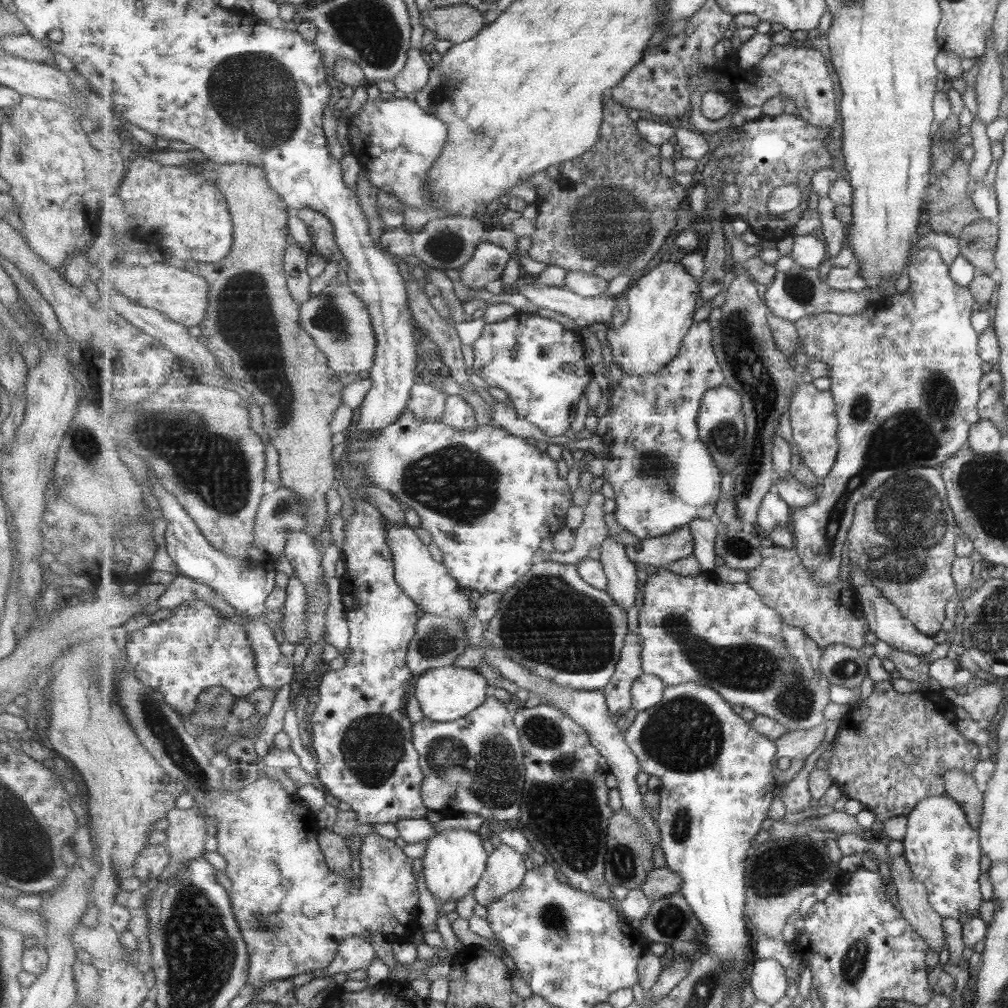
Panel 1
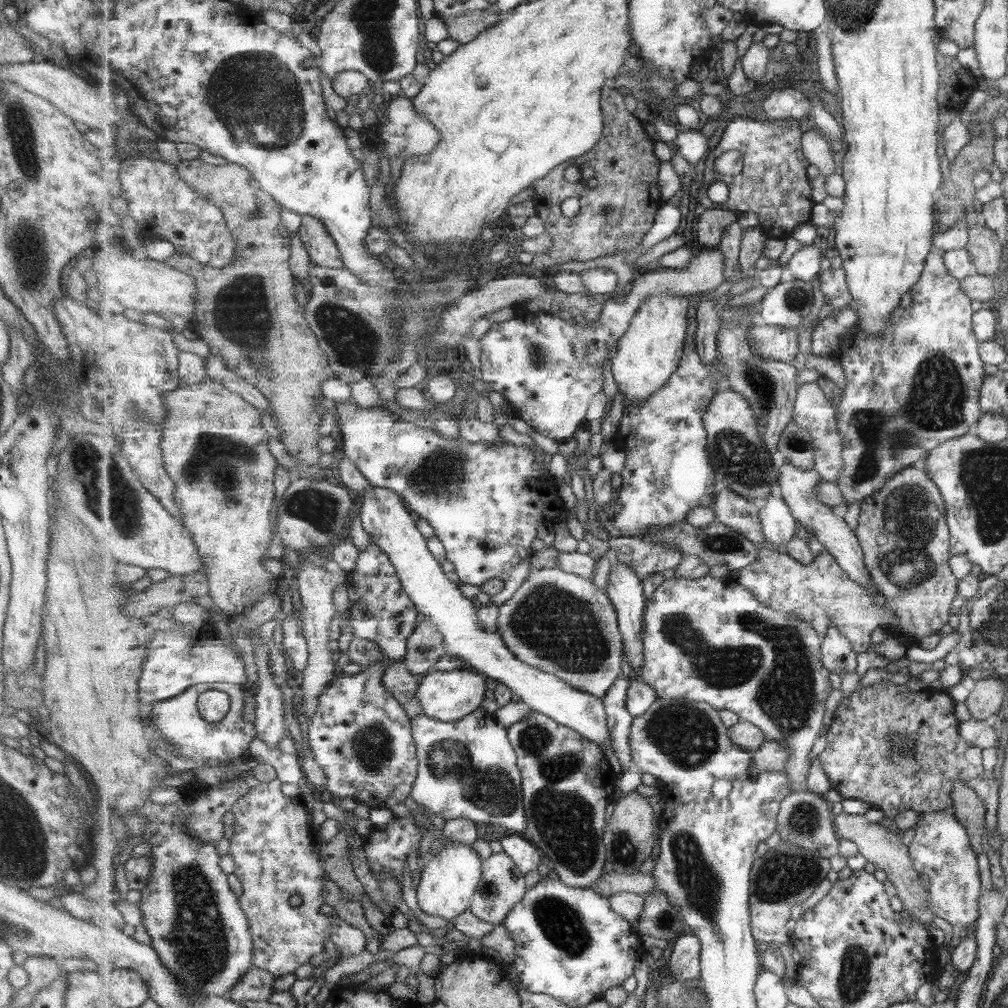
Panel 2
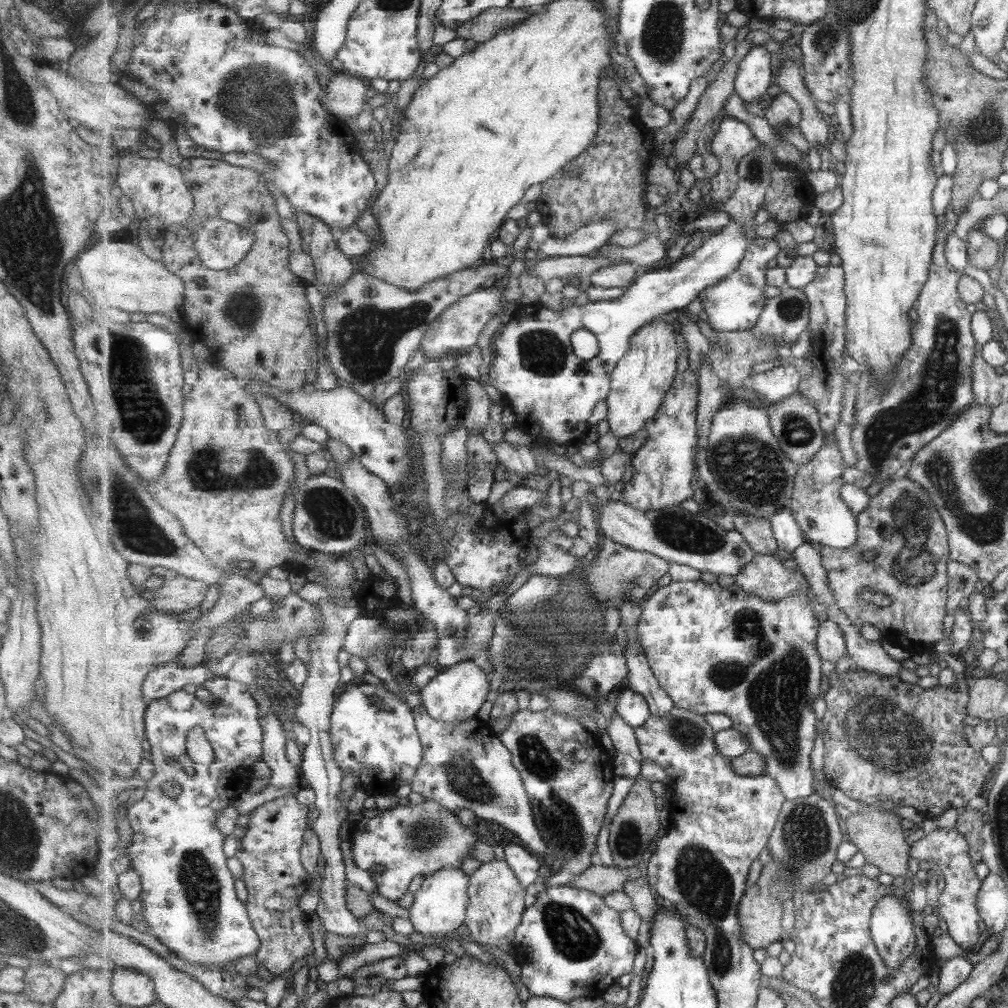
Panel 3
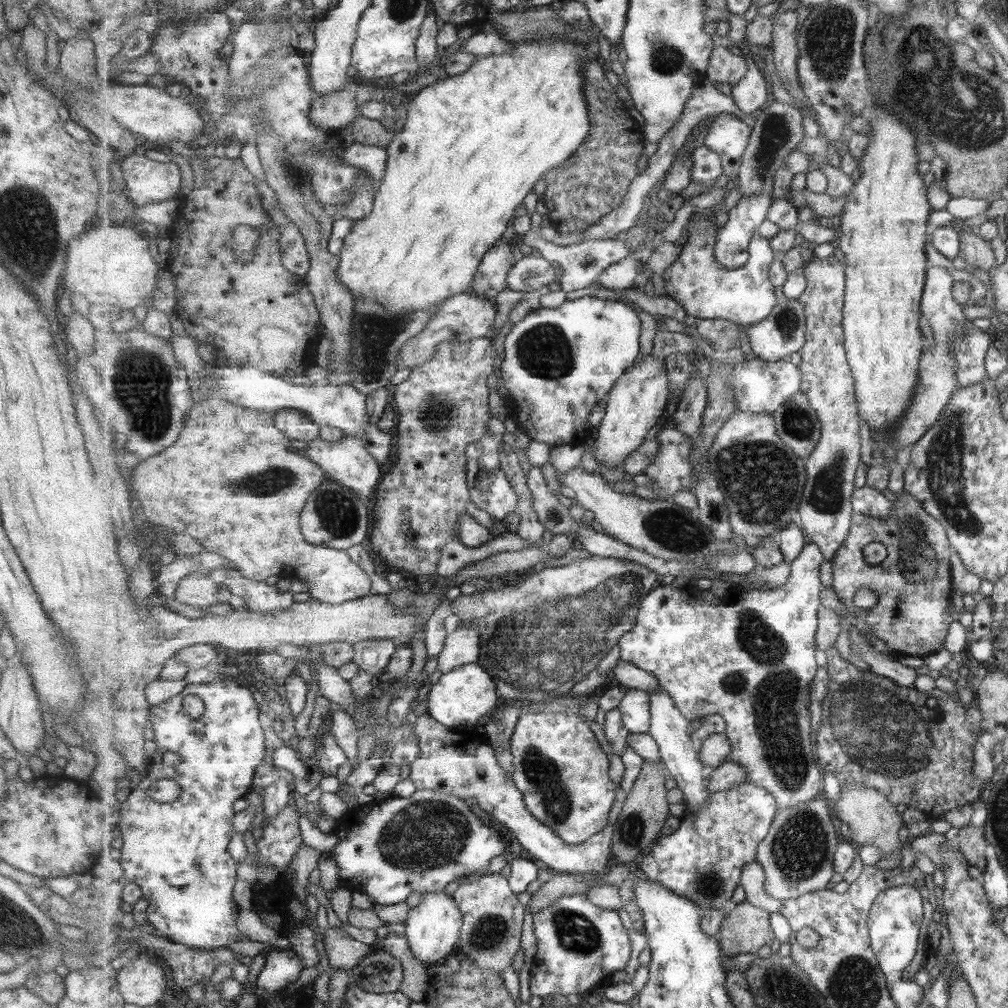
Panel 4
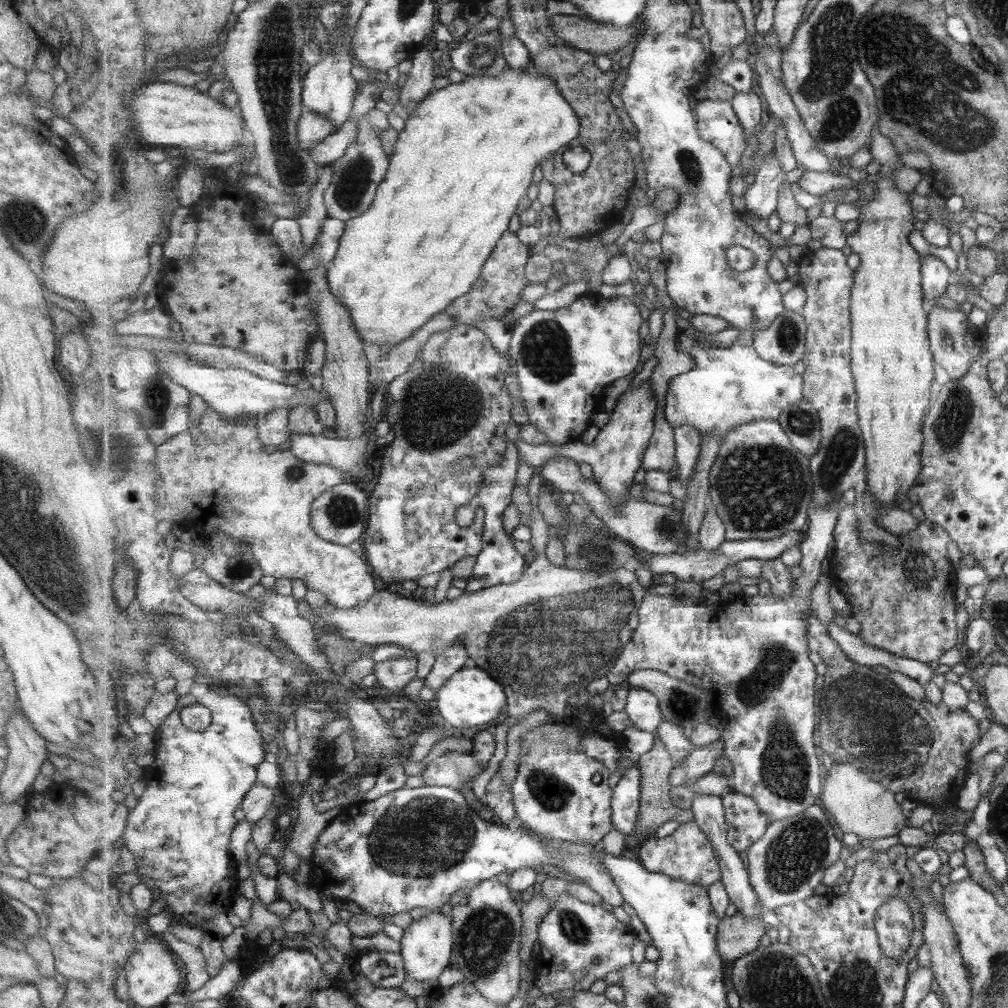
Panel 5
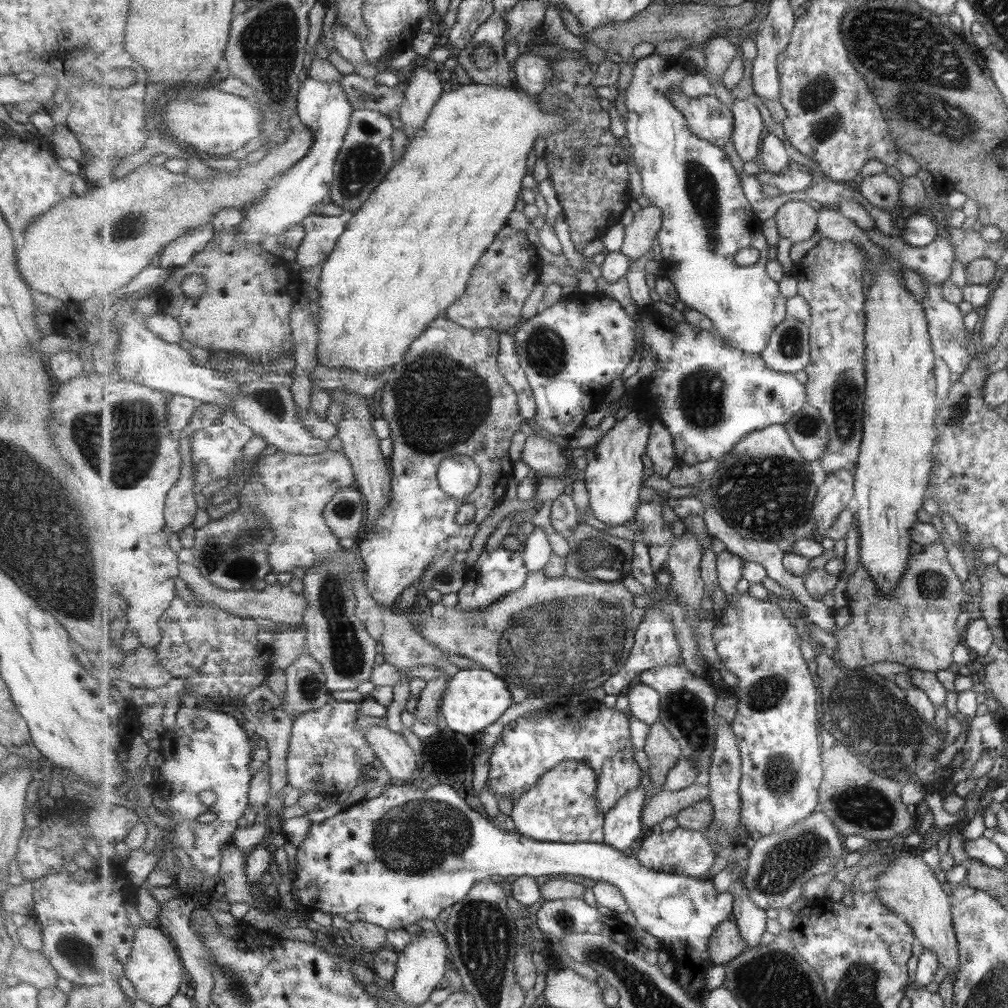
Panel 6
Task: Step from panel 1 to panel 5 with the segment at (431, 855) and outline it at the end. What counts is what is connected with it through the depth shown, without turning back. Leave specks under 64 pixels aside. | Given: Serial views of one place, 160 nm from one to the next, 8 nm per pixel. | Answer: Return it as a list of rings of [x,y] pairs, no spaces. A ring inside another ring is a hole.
[[[431,910],[430,913],[421,920],[415,920],[414,923],[405,929],[403,937],[400,940],[406,973],[411,978],[419,982],[436,982],[437,978],[454,965],[454,936],[452,920],[449,921],[440,910]]]

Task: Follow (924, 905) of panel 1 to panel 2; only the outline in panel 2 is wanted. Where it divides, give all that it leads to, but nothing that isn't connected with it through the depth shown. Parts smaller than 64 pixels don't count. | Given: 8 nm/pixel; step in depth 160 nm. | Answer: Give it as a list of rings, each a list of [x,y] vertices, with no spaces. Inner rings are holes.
[[[843,812],[836,815],[836,829],[841,839],[850,840],[858,845],[860,854],[873,864],[877,871],[883,870],[887,874],[887,879],[895,887],[893,895],[900,901],[904,914],[913,920],[923,921],[927,926],[933,926],[931,919],[934,915],[929,909],[923,908],[927,892],[919,881],[912,859],[907,858],[907,848],[901,840],[902,834],[893,827],[871,822],[863,815],[850,815]]]

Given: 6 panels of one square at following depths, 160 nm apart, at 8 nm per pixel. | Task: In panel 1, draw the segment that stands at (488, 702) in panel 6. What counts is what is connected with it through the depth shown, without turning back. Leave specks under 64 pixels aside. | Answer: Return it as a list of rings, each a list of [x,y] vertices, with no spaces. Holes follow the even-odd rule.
[[[453,664],[433,668],[418,676],[416,696],[425,719],[437,722],[453,722],[463,719],[485,704],[490,689],[491,686],[488,680],[485,676],[479,674],[477,669],[461,668]]]

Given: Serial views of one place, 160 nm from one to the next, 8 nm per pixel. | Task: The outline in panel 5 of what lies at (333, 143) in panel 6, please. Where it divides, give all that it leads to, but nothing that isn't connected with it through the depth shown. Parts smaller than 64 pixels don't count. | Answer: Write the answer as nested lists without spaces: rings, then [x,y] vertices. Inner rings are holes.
[[[352,37],[349,40],[341,38],[341,42],[335,44],[335,49],[330,55],[325,55],[324,59],[317,62],[306,70],[304,76],[304,92],[302,95],[303,106],[311,111],[327,117],[337,132],[341,131],[343,125],[351,119],[353,107],[355,107],[355,96],[359,90],[360,82],[351,76],[351,68],[357,64],[351,50]]]

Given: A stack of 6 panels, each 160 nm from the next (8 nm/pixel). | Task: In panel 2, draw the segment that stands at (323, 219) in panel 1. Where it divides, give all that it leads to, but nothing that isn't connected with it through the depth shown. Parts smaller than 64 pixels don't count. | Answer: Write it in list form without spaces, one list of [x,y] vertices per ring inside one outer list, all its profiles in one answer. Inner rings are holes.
[[[303,215],[298,235],[306,245],[309,258],[315,265],[327,268],[345,268],[344,258],[325,224],[312,216]]]

